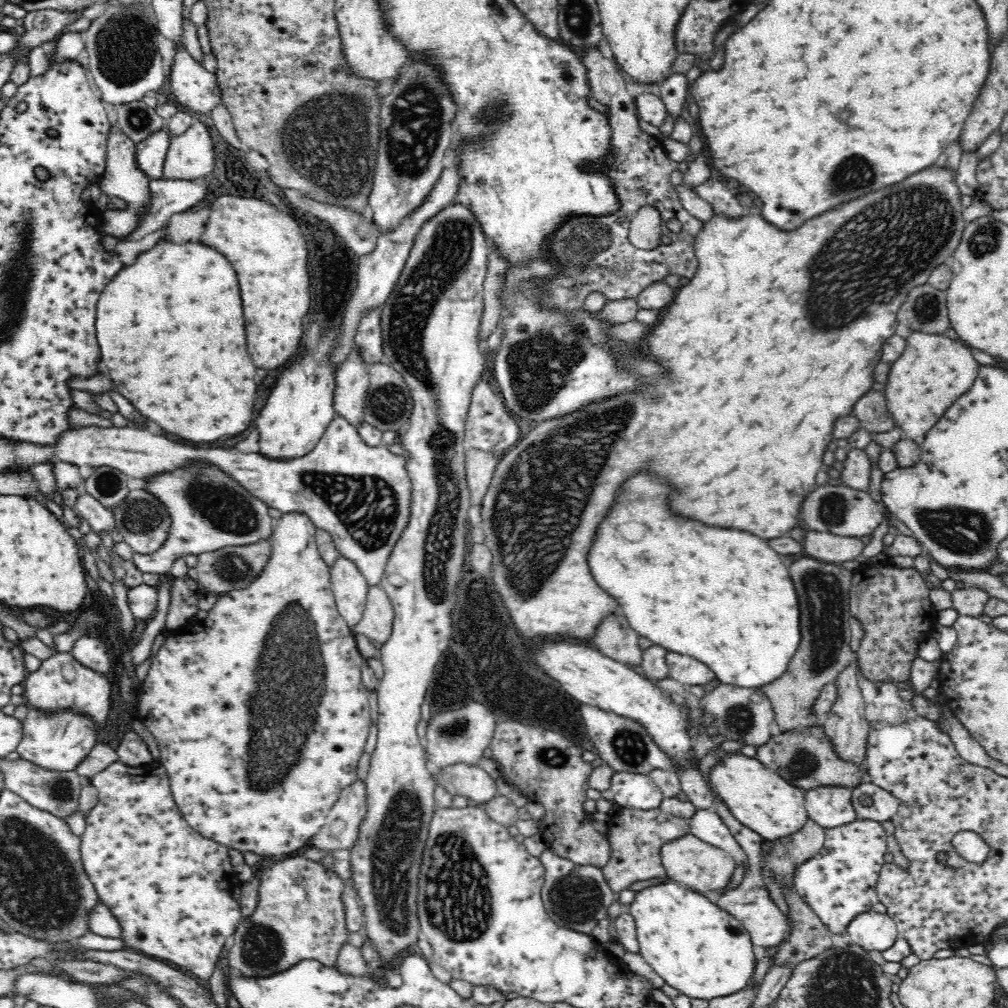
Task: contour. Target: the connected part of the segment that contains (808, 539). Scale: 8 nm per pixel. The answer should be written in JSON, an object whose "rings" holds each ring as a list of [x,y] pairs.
{"rings":[[[806,532],[804,554],[827,563],[846,562],[861,554],[864,542],[856,537],[843,537],[828,532]]]}

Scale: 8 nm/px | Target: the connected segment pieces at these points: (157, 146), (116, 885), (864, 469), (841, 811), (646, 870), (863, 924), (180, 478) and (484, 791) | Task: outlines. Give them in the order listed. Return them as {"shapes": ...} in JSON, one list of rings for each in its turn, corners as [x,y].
{"shapes":[[[[160,130],[137,144],[136,164],[138,170],[146,175],[148,181],[163,178],[163,166],[168,152],[171,136],[168,130]]],[[[122,761],[114,762],[114,764],[107,766],[106,770],[95,774],[92,778],[92,783],[96,787],[96,790],[98,790],[98,802],[84,814],[86,828],[80,836],[81,859],[85,867],[85,872],[88,873],[90,881],[94,883],[98,898],[120,925],[120,939],[122,939],[123,946],[133,948],[135,952],[164,961],[172,966],[184,968],[186,972],[194,974],[196,978],[200,978],[204,982],[210,982],[212,976],[214,976],[214,972],[216,972],[216,966],[218,966],[218,962],[222,958],[222,952],[226,949],[224,946],[226,946],[229,937],[232,937],[235,933],[236,927],[242,918],[240,903],[232,895],[237,880],[231,864],[231,858],[229,857],[229,847],[210,838],[206,838],[191,828],[188,821],[182,816],[181,810],[174,800],[167,771],[158,763],[151,763],[142,767],[127,765]]],[[[847,448],[847,459],[843,472],[833,474],[830,478],[841,484],[846,484],[859,491],[868,491],[872,460],[865,449]]],[[[820,786],[805,791],[805,809],[809,818],[825,829],[858,819],[852,804],[852,789],[846,787]]],[[[620,808],[611,815],[606,837],[612,845],[610,863],[602,869],[608,886],[614,893],[628,890],[638,880],[666,876],[661,862],[661,848],[668,842],[690,835],[685,818],[666,814],[662,809],[652,810]]],[[[873,910],[854,918],[846,932],[851,947],[858,945],[868,952],[884,952],[892,948],[899,938],[896,921],[886,913],[880,914]]],[[[188,462],[186,466],[177,466],[176,469],[162,471],[155,475],[150,475],[144,479],[143,489],[153,496],[170,517],[170,528],[166,533],[162,546],[152,554],[135,554],[133,562],[143,573],[158,574],[160,576],[170,575],[174,562],[185,560],[186,556],[200,556],[205,552],[212,552],[224,548],[225,546],[244,546],[258,542],[263,538],[270,537],[273,533],[274,519],[270,517],[270,512],[265,502],[256,498],[247,491],[238,481],[234,480],[230,474],[224,474],[218,466],[210,462]]],[[[456,763],[444,767],[435,781],[451,794],[461,794],[482,806],[498,795],[496,780],[482,766]]]]}

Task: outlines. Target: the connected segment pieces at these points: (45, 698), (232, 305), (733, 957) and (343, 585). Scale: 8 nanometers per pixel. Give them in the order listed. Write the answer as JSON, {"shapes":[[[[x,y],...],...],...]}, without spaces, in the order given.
{"shapes":[[[[72,652],[69,654],[56,653],[53,658],[44,661],[37,672],[28,673],[24,680],[24,690],[25,703],[30,709],[39,710],[41,714],[64,714],[64,711],[69,711],[70,714],[87,716],[94,723],[96,733],[100,733],[104,729],[108,714],[110,714],[112,684],[105,678],[104,674],[98,674],[80,665],[72,657]]],[[[162,237],[156,242],[154,248],[142,252],[132,266],[120,269],[114,278],[104,286],[97,302],[96,310],[96,338],[101,350],[101,362],[113,382],[114,389],[124,395],[146,418],[158,422],[164,430],[192,440],[192,442],[216,442],[224,436],[234,436],[238,432],[244,432],[254,414],[254,402],[256,402],[256,368],[250,362],[250,356],[246,352],[246,332],[244,332],[244,312],[242,312],[242,290],[238,286],[238,276],[230,264],[230,260],[214,250],[212,246],[206,246],[201,241],[177,244],[172,240]]],[[[670,881],[641,890],[625,909],[636,923],[639,953],[666,984],[691,999],[710,1001],[746,988],[757,963],[750,933],[704,895]]],[[[341,556],[330,568],[330,582],[337,611],[352,632],[356,633],[355,627],[362,621],[366,609],[367,580],[352,562]]]]}

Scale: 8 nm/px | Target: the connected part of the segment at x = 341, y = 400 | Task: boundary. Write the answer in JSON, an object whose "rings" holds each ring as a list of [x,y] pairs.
{"rings":[[[354,346],[354,350],[350,352],[348,360],[335,371],[335,389],[333,392],[333,407],[335,414],[346,419],[354,428],[360,428],[365,422],[364,418],[364,404],[365,396],[369,387],[369,376],[367,375],[368,364],[361,361],[361,356],[357,353],[357,349]]]}

